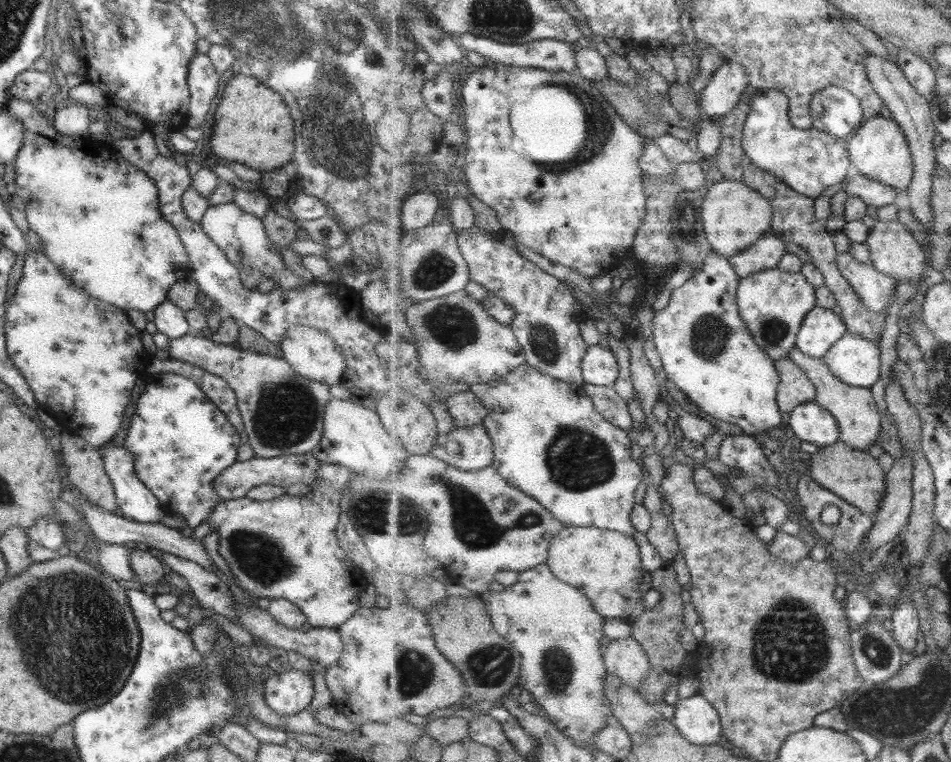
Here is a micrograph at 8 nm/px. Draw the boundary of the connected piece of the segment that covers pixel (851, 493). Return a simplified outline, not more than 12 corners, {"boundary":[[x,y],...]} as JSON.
{"boundary":[[839,440],[805,473],[869,516],[886,495],[886,469]]}

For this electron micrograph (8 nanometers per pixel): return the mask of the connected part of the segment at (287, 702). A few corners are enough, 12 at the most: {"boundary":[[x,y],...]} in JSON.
{"boundary":[[287,670],[264,681],[262,696],[283,717],[309,706],[310,672]]}

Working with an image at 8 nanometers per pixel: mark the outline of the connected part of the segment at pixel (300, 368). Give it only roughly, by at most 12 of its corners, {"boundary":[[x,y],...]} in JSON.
{"boundary":[[291,325],[279,343],[297,375],[328,387],[345,359],[333,339]]}

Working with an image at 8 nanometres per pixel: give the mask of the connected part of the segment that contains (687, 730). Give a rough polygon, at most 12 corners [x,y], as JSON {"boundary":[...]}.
{"boundary":[[702,695],[675,705],[675,727],[693,744],[717,744],[722,721]]}

